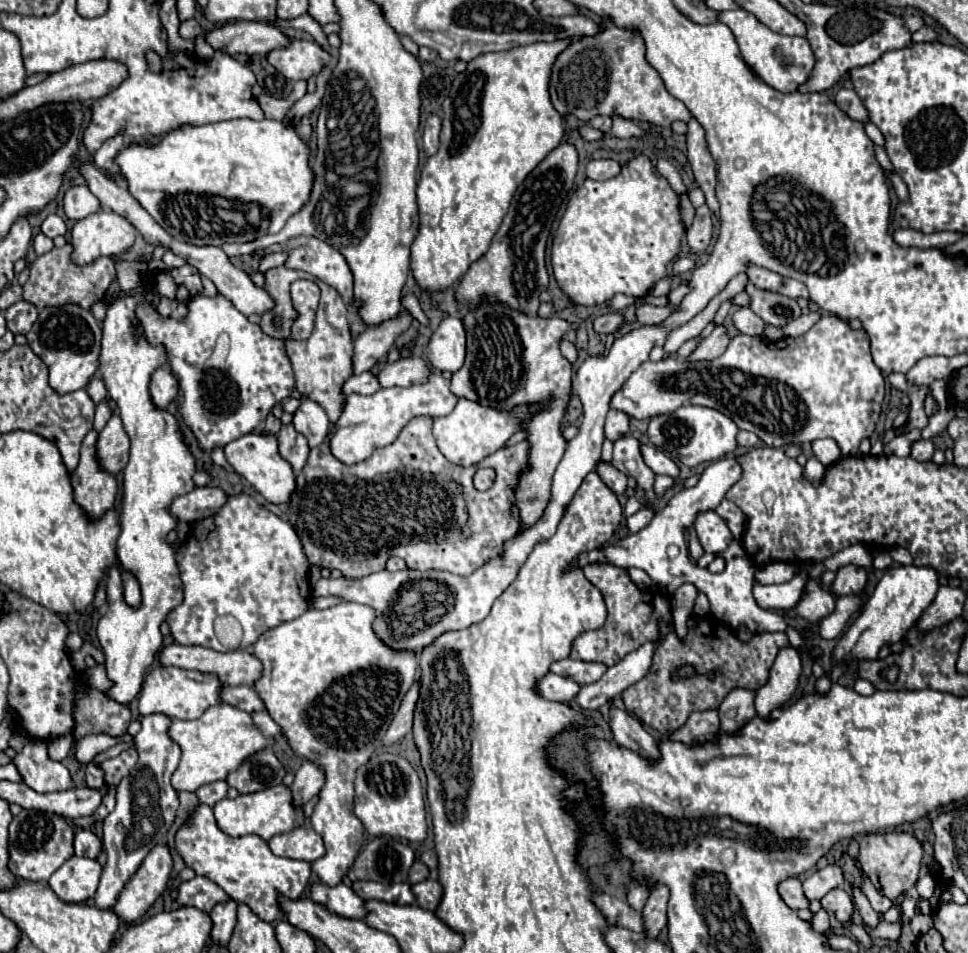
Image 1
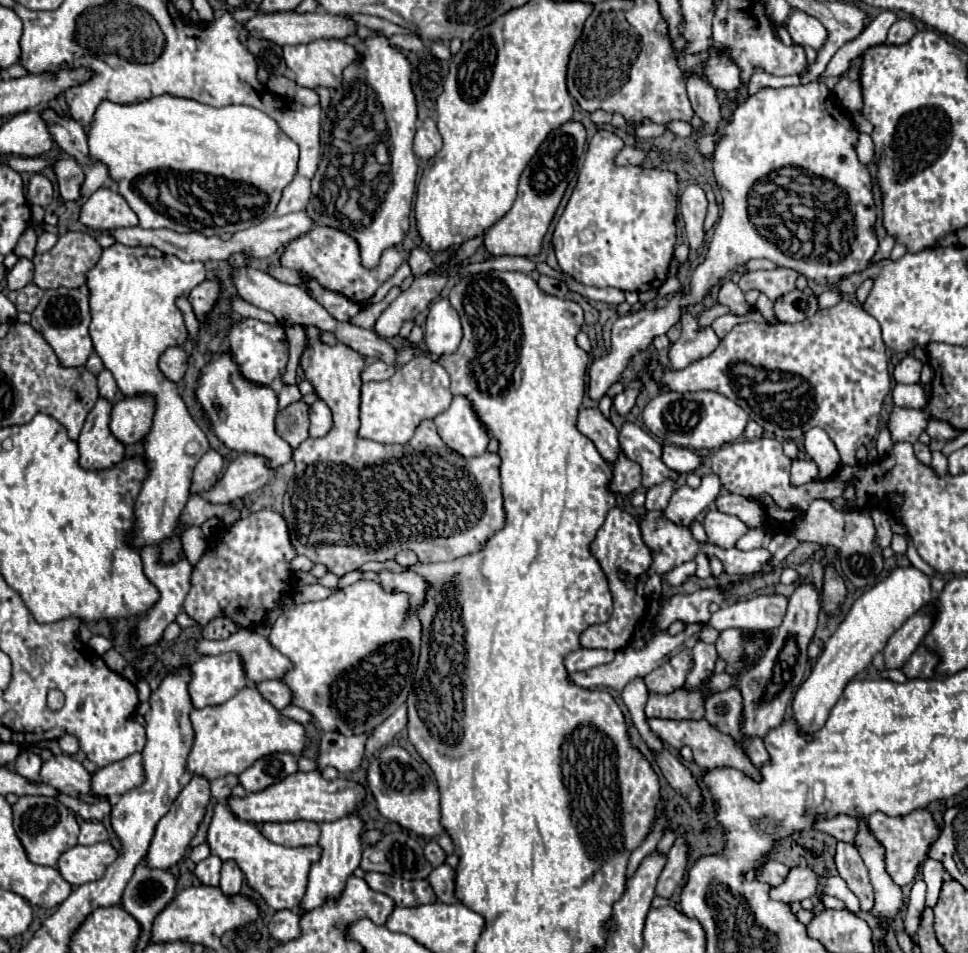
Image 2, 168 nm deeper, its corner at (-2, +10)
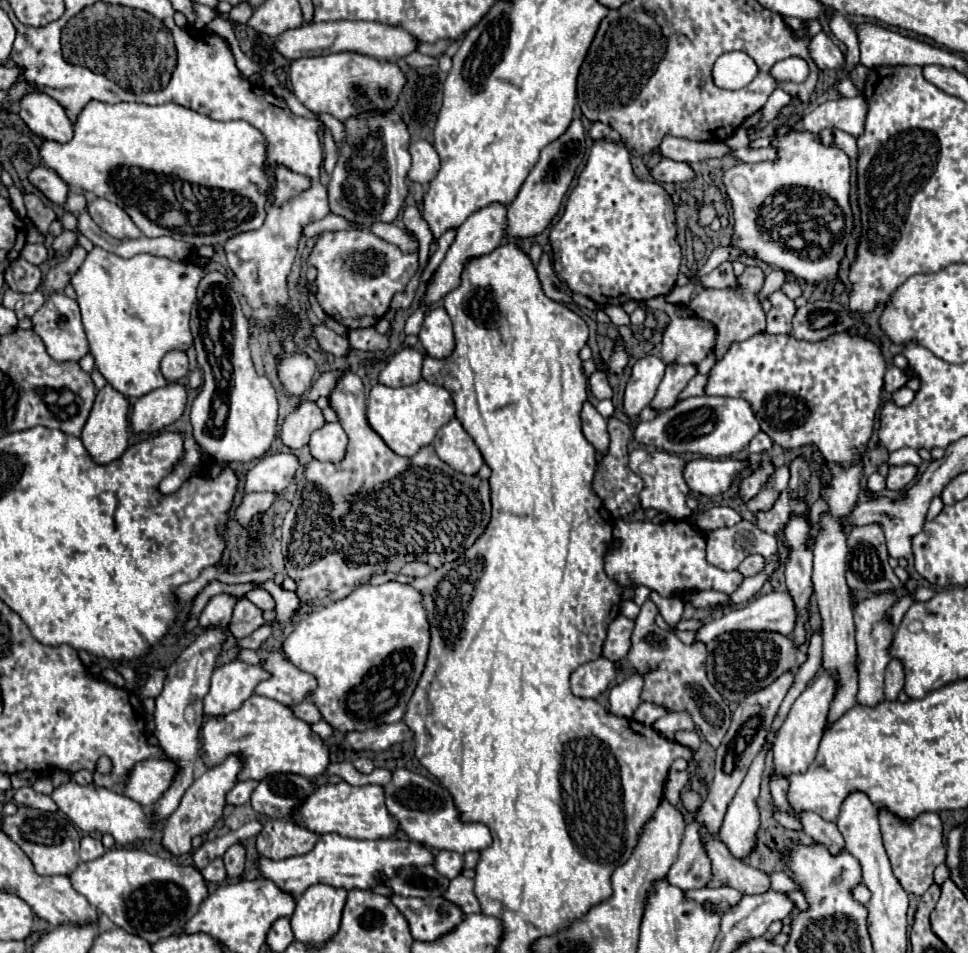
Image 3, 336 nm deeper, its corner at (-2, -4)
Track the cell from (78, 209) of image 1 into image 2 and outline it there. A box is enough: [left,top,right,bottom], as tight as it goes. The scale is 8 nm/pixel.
[54,158,84,200]

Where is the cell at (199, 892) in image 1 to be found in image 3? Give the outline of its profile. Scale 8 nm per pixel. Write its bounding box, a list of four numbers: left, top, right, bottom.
[200,858,226,884]

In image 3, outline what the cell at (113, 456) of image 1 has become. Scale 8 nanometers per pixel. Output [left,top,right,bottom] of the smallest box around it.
[130,384,186,434]

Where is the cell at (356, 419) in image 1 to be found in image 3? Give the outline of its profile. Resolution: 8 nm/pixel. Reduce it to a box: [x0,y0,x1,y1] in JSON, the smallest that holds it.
[366,380,454,458]

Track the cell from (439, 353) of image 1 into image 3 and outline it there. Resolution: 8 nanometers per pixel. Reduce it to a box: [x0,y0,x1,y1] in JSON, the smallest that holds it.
[418,306,456,360]

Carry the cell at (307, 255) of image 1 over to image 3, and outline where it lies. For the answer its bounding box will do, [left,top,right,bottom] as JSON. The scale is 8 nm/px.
[308,230,418,328]

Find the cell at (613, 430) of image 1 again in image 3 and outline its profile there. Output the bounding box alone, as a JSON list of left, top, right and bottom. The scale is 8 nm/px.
[624,356,666,418]

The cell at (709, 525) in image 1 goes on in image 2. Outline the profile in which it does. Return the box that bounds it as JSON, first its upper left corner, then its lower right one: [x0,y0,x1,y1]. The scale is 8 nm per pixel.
[704,508,750,548]

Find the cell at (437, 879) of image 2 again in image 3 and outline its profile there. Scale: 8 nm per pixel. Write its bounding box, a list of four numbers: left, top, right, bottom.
[444,876,480,914]

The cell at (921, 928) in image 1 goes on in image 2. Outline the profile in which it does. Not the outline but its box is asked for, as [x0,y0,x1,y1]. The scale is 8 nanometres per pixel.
[922,858,944,908]

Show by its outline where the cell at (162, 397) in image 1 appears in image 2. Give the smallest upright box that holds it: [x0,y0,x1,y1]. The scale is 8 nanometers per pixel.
[160,348,188,382]

